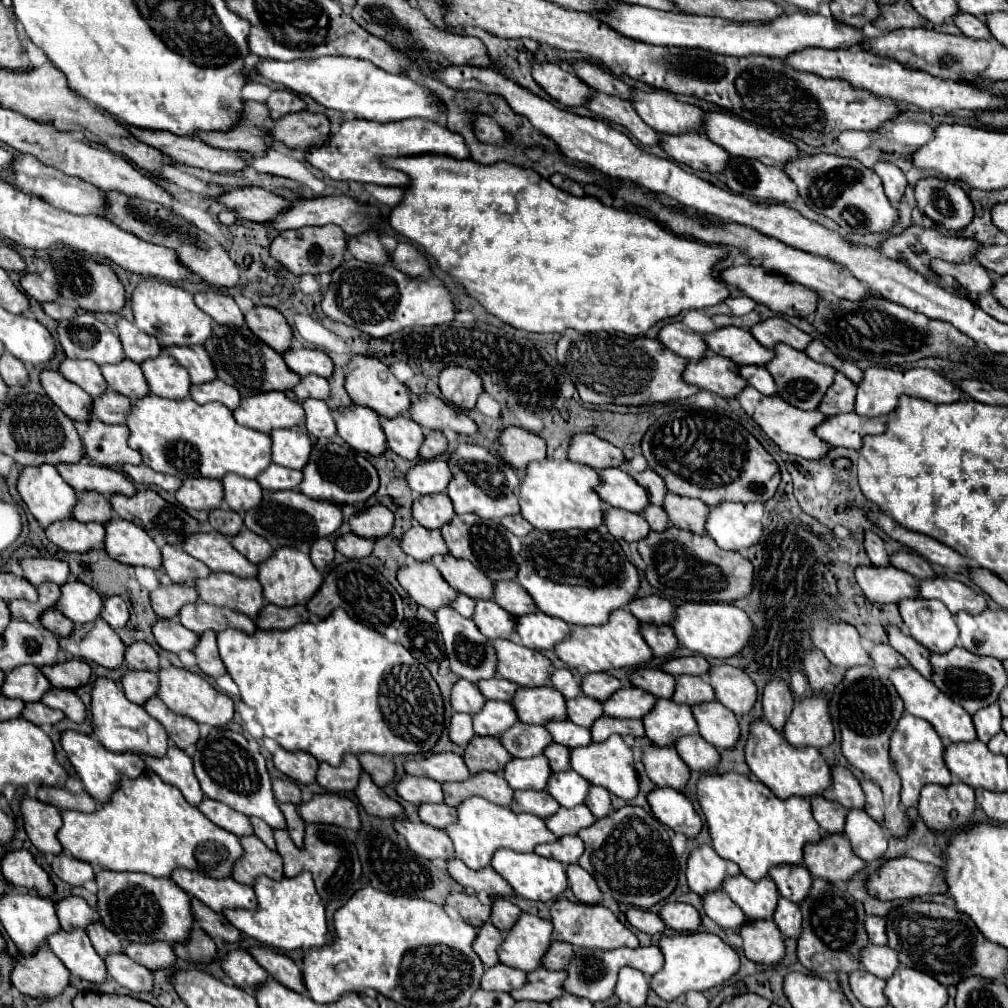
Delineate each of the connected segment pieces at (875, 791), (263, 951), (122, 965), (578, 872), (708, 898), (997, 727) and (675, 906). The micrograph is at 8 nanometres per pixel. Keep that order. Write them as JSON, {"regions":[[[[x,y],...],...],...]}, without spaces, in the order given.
{"regions":[[[[861,779],[861,789],[865,793],[867,815],[873,817],[875,821],[883,823],[883,793],[881,793],[881,789],[869,779]]],[[[251,947],[249,953],[255,957],[255,961],[279,983],[283,983],[285,987],[303,993],[305,985],[303,985],[303,977],[301,977],[301,969],[283,953],[277,953],[269,947]]],[[[107,953],[103,957],[109,975],[123,987],[131,991],[151,991],[153,977],[151,971],[135,961],[131,961],[125,953]]],[[[577,863],[569,865],[567,877],[569,877],[569,887],[575,893],[577,901],[587,903],[587,905],[593,905],[593,903],[601,901],[601,891],[599,891],[597,883],[593,881],[593,877],[583,867],[579,867]]],[[[723,889],[705,893],[701,899],[703,899],[703,911],[707,913],[707,917],[711,917],[723,929],[735,931],[747,921],[745,913],[727,897]]],[[[989,705],[987,709],[979,709],[979,713],[973,715],[973,723],[975,723],[975,729],[977,729],[977,739],[987,743],[995,733],[1001,731],[1001,711],[999,711],[999,705]]],[[[665,903],[659,911],[659,917],[669,929],[679,933],[691,933],[701,923],[697,909],[687,903]]]]}

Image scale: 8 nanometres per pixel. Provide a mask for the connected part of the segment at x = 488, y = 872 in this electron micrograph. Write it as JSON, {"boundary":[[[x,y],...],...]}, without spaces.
{"boundary":[[[451,859],[451,861],[447,861],[447,871],[467,891],[471,891],[471,889],[475,893],[487,891],[489,897],[505,897],[505,895],[513,893],[513,889],[507,885],[507,881],[503,881],[503,877],[499,877],[491,867],[473,871],[467,865],[463,865],[463,861]]]}

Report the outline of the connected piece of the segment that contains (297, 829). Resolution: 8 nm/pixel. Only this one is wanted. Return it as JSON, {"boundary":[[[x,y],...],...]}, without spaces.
{"boundary":[[[279,805],[279,809],[283,811],[283,815],[285,815],[285,821],[287,821],[287,831],[289,831],[289,835],[291,835],[291,839],[293,839],[293,843],[297,845],[297,847],[301,847],[303,845],[303,831],[305,831],[305,823],[301,821],[301,817],[299,817],[299,813],[297,813],[297,807],[295,805]]]}

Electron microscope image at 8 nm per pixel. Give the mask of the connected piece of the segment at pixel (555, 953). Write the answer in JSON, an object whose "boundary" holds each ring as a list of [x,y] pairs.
{"boundary":[[[553,941],[551,949],[547,949],[547,957],[543,957],[543,965],[545,965],[545,969],[561,971],[561,969],[565,969],[565,965],[569,963],[571,957],[573,957],[573,947],[569,943]]]}

